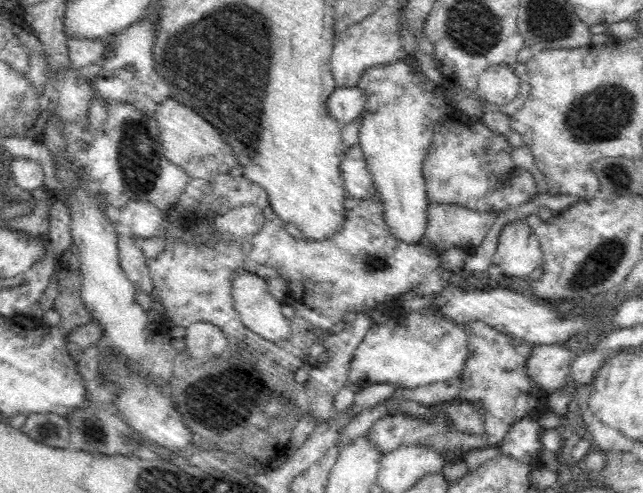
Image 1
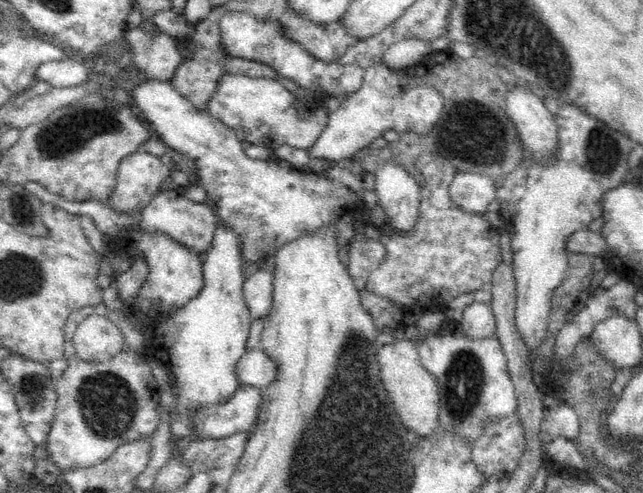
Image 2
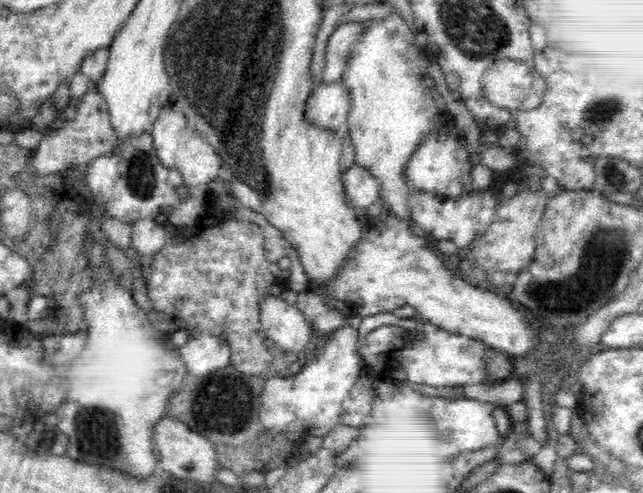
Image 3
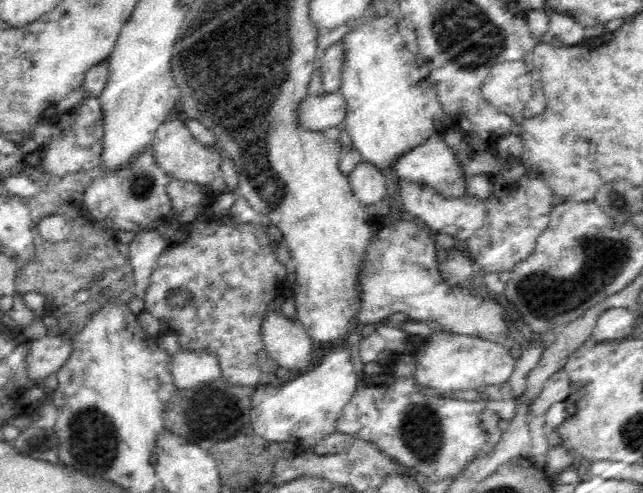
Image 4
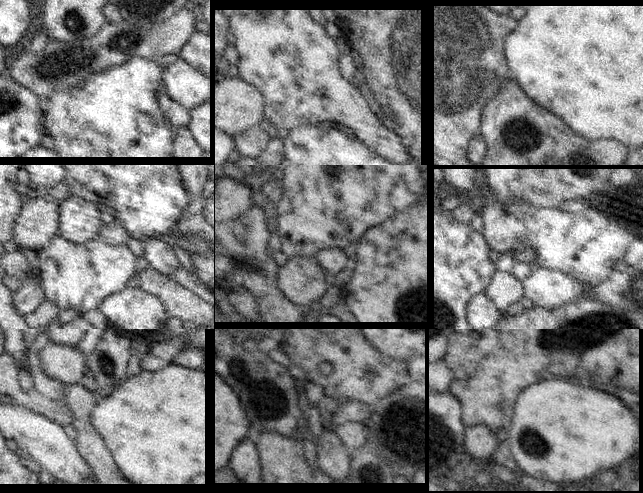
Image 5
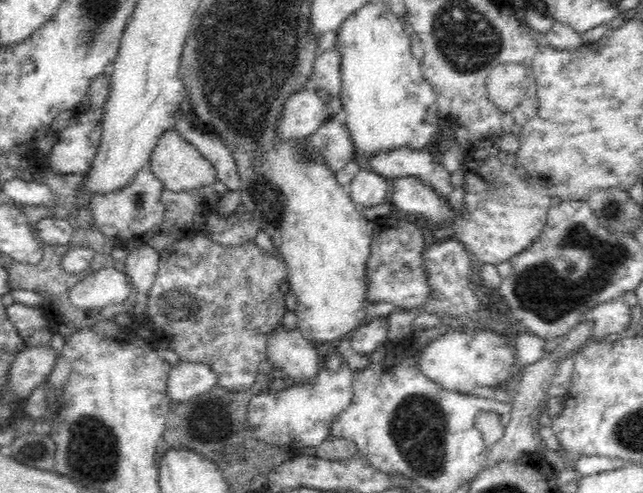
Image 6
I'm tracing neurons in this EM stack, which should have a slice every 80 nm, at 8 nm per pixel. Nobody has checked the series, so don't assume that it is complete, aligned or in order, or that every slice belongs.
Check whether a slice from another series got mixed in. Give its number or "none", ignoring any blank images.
5

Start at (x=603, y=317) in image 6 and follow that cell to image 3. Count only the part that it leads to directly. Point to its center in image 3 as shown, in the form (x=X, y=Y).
(x=630, y=331)

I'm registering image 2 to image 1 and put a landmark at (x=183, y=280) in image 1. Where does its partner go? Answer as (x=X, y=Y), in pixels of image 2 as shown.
(x=462, y=259)

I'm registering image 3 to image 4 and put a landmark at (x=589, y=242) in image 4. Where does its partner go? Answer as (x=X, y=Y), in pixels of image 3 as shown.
(x=589, y=235)

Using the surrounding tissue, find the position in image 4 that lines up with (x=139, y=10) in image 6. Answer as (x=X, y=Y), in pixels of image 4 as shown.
(x=136, y=8)

